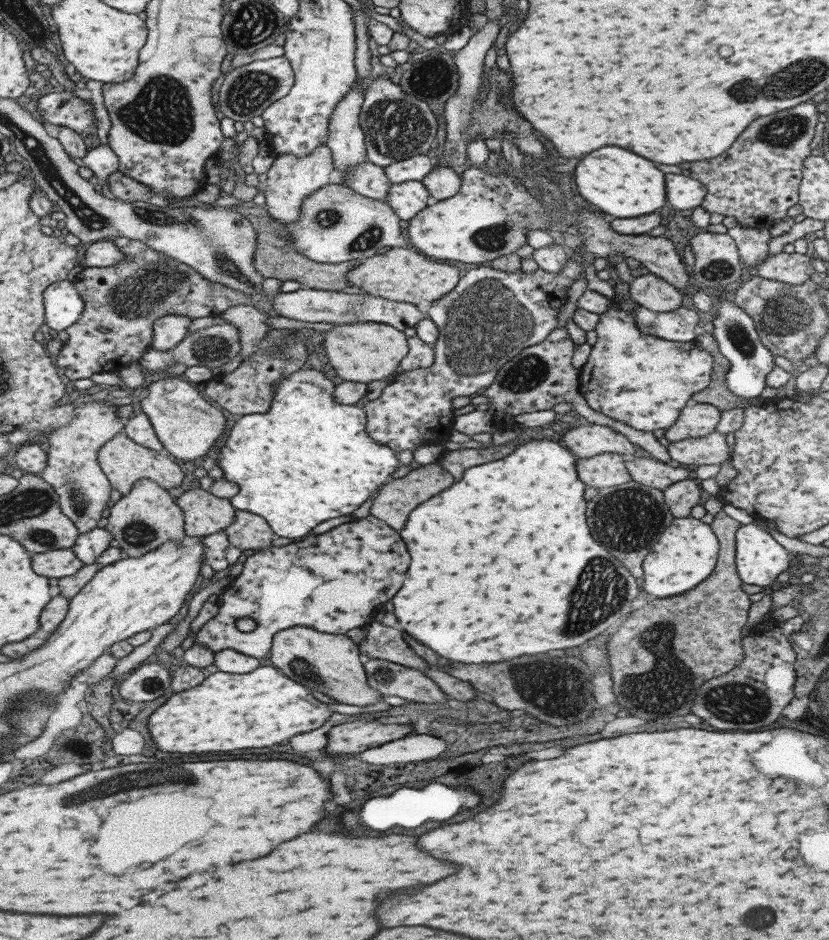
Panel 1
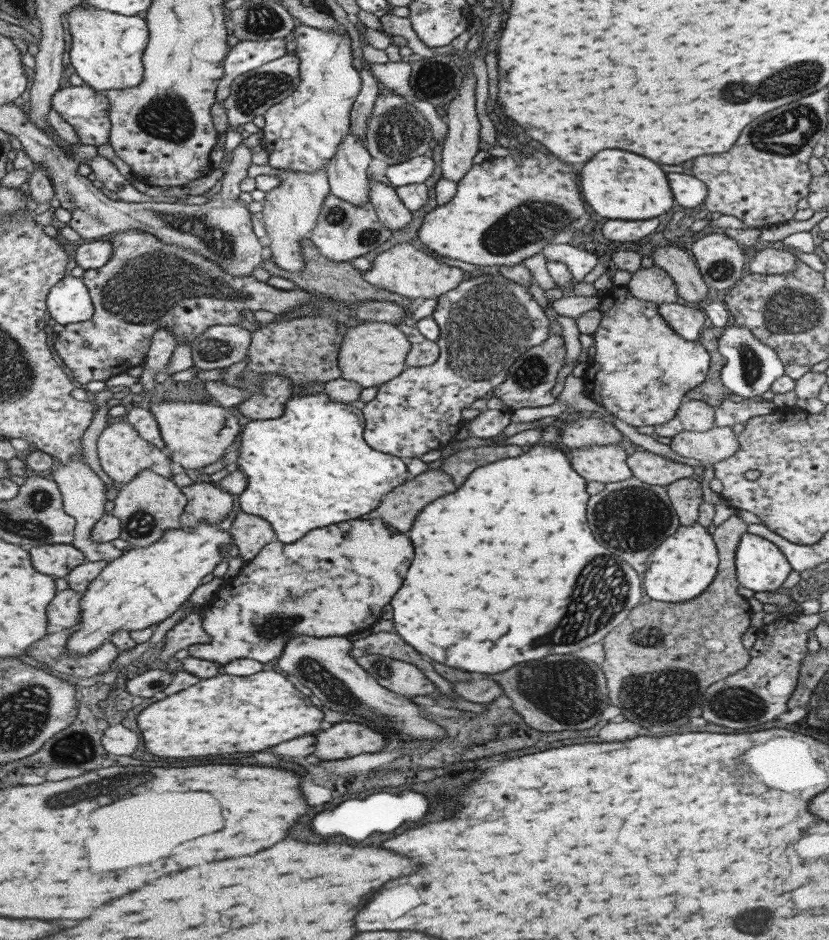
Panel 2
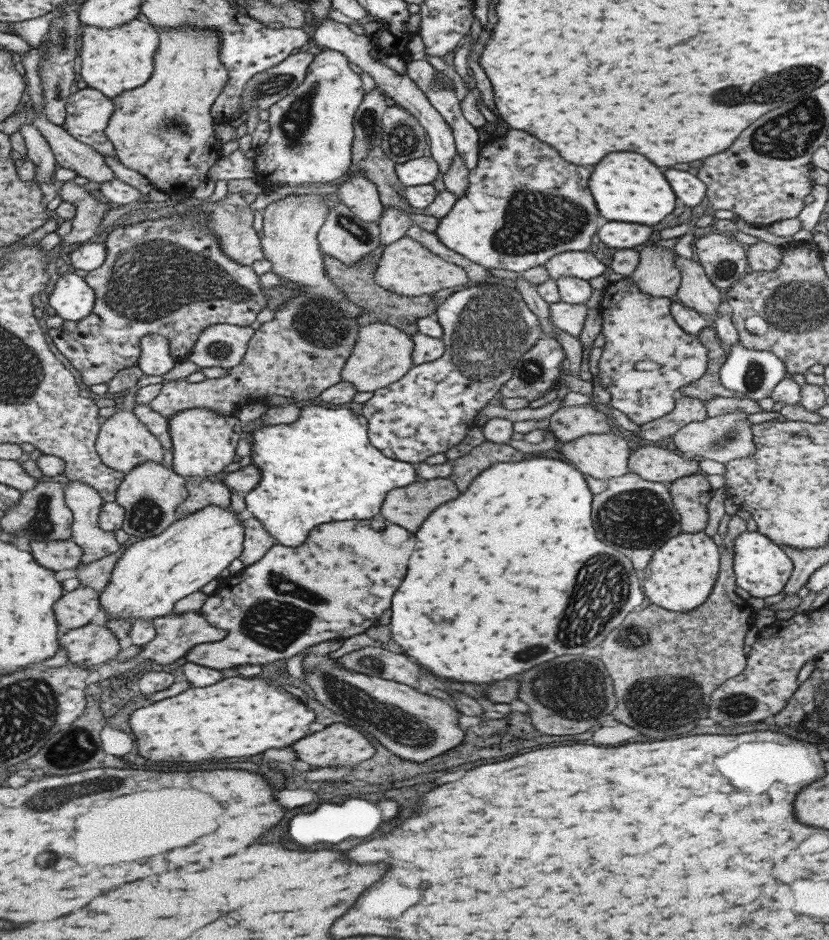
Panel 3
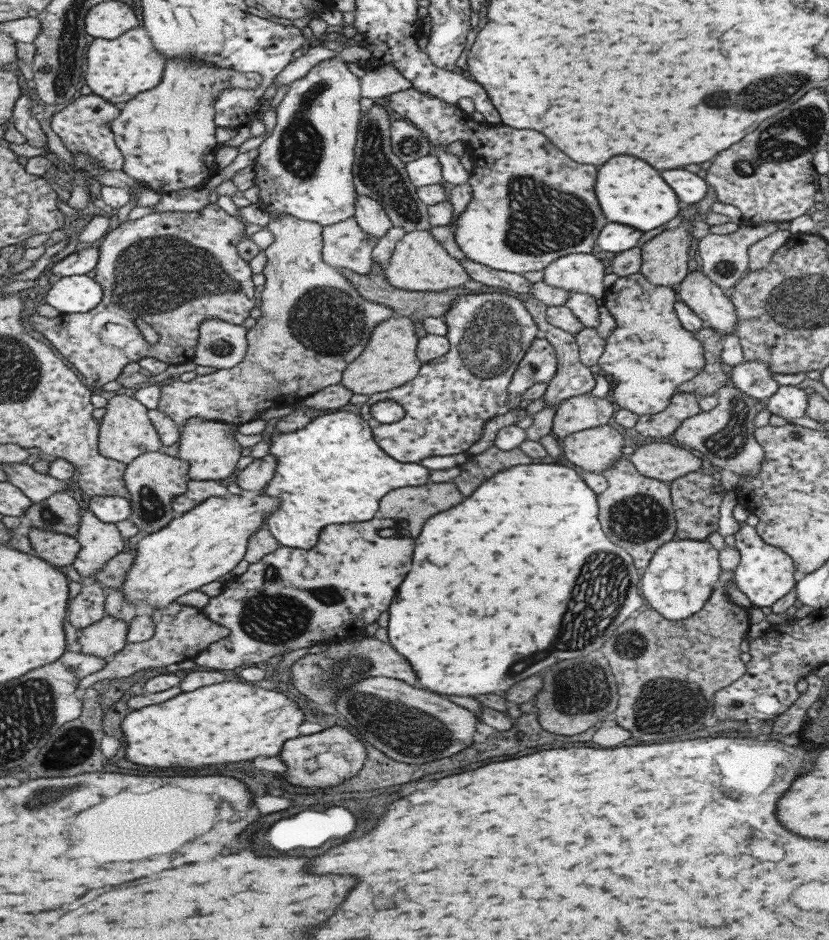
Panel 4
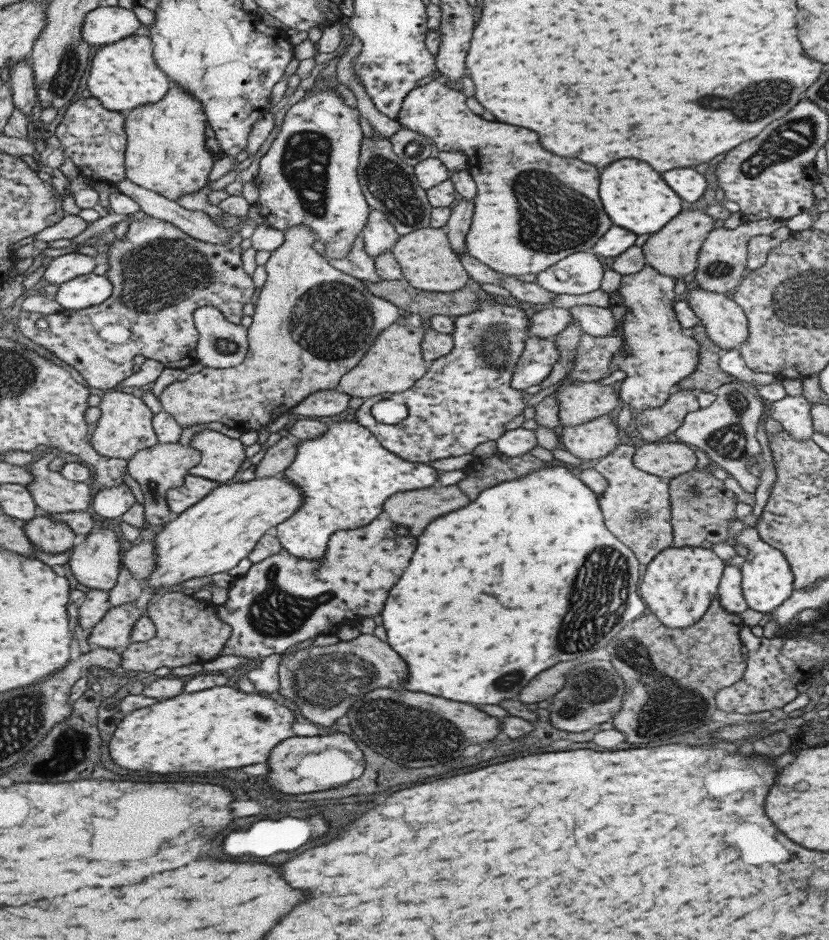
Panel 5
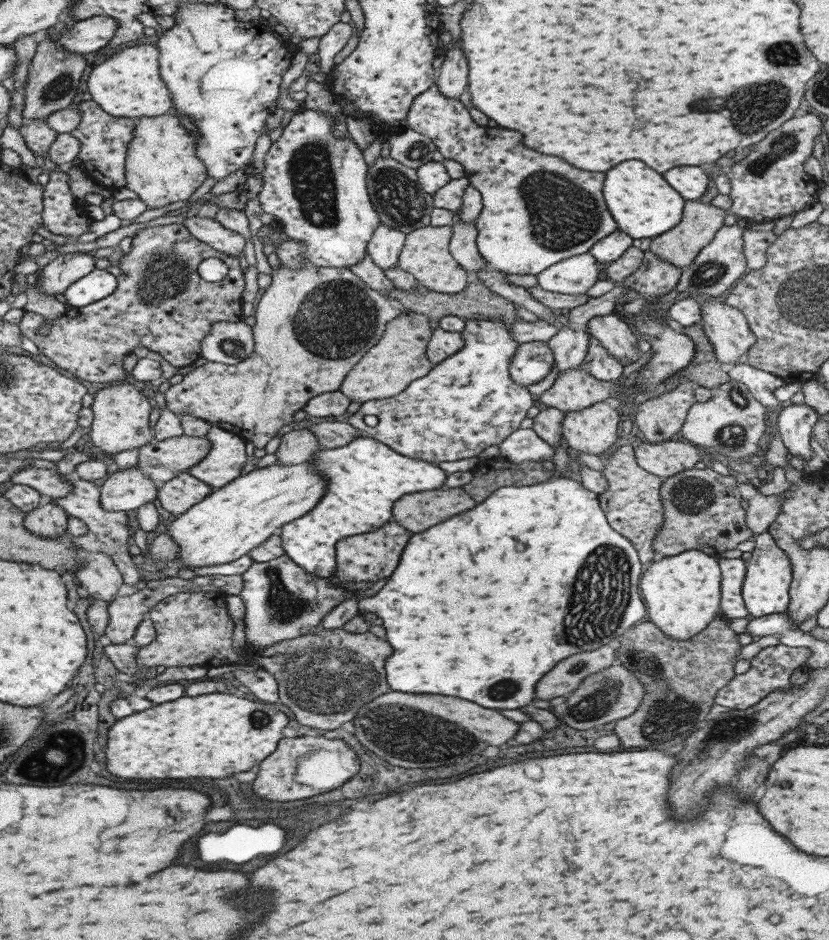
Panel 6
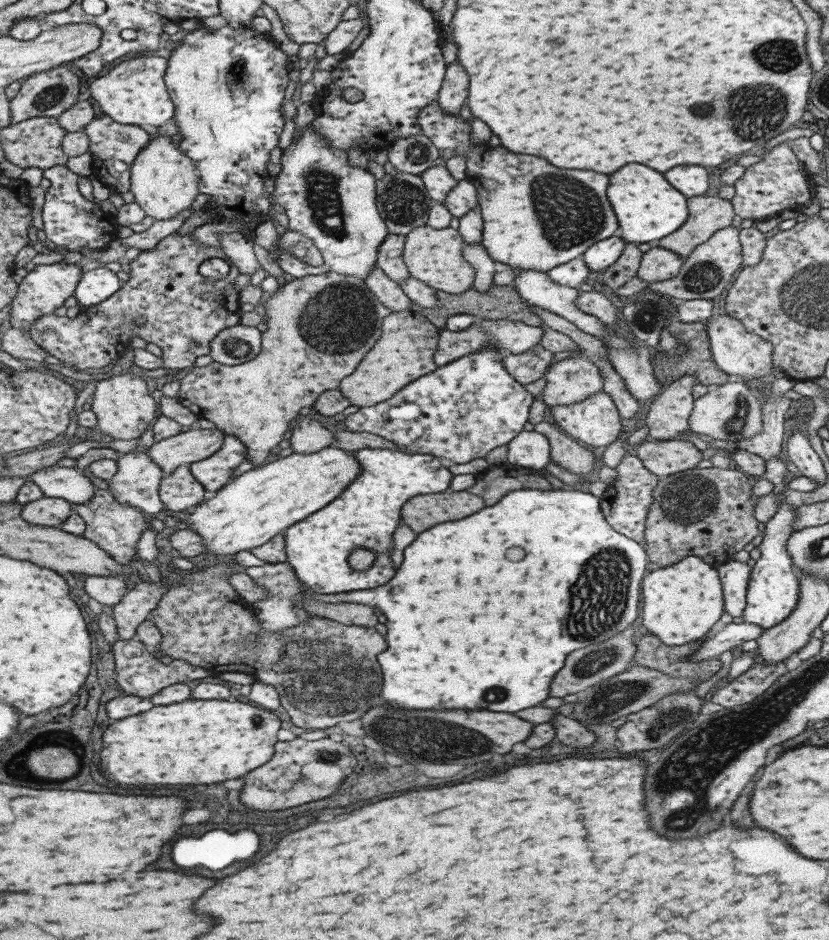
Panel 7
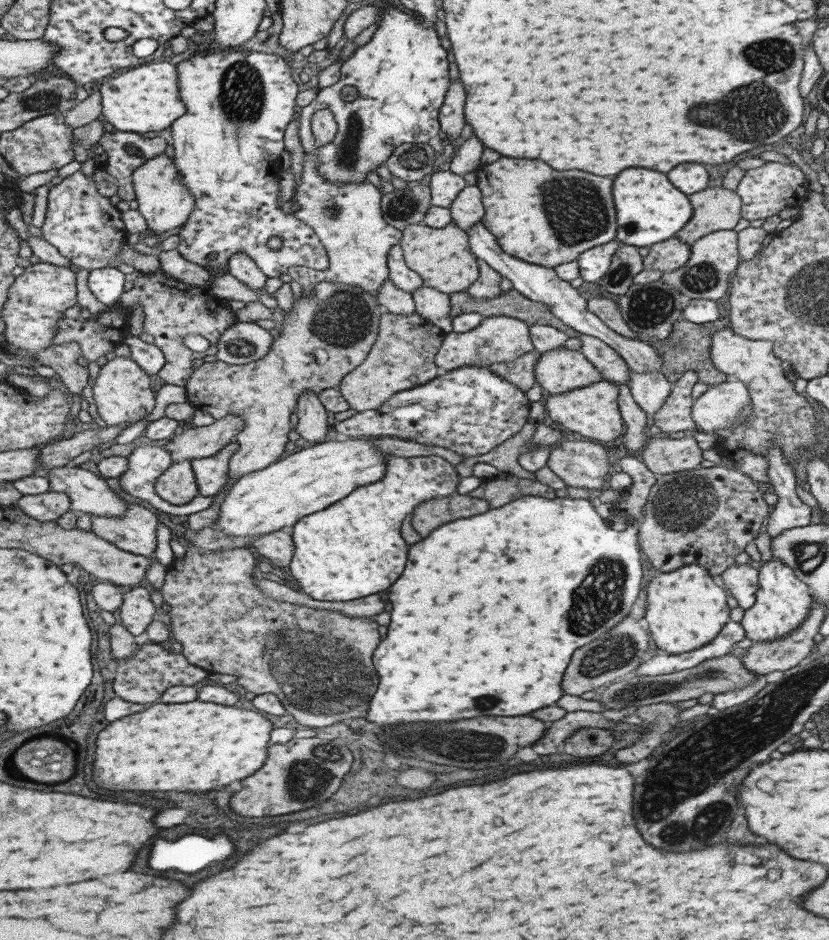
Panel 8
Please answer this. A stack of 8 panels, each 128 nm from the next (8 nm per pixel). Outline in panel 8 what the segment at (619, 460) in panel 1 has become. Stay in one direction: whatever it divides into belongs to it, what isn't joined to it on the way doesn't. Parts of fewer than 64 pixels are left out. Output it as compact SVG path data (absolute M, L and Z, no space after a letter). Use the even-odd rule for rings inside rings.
M600 379L596 383L584 387L576 387L566 393L550 395L545 402L547 420L568 432L578 432L593 440L601 440L604 444L616 448L621 440L624 421L618 406L620 389L616 383Z

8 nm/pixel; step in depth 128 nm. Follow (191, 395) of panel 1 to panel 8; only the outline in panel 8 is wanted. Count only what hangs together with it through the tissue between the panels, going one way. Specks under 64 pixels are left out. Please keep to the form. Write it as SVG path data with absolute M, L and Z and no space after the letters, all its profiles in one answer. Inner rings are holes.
M232 440L212 456L191 460L200 495L214 496L227 484L230 472L229 462L238 450L238 446L239 444Z

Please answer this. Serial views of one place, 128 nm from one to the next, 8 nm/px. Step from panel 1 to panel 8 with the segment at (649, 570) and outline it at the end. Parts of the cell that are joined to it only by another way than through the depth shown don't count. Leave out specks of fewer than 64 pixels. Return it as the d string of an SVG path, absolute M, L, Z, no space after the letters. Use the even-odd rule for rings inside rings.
M696 564L654 577L648 584L647 602L644 620L653 647L660 648L663 654L684 654L702 648L715 640L730 621L728 594L716 578Z

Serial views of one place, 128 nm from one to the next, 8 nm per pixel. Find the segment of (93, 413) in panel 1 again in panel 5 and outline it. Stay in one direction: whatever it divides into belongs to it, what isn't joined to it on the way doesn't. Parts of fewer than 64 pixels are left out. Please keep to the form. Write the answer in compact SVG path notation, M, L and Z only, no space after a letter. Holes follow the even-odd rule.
M108 526L93 530L76 542L69 565L79 584L109 592L117 584L121 543L116 532Z

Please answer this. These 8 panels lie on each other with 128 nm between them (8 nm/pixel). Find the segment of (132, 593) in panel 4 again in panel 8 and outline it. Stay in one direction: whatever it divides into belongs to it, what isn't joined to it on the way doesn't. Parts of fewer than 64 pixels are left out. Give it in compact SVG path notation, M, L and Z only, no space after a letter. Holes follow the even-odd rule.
M335 439L306 445L262 470L244 474L222 500L213 527L238 538L264 536L284 526L293 526L301 518L346 498L356 488L381 482L385 478L386 456L389 454L374 447L372 439Z

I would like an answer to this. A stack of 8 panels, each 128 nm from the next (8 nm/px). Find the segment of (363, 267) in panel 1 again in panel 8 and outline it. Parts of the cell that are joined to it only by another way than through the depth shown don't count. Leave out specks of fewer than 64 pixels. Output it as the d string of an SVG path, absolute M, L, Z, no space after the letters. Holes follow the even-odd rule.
M408 224L403 231L403 238L400 242L405 264L411 270L414 270L423 280L424 285L435 288L446 294L466 292L467 288L472 285L479 277L480 270L477 256L471 251L469 246L469 234L459 227L448 224L445 228L429 228L419 224Z

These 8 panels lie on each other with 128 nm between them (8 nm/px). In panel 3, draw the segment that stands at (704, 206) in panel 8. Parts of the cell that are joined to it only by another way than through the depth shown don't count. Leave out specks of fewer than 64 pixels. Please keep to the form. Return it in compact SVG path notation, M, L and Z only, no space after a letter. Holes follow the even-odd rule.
M652 245L646 246L639 254L638 267L631 275L635 284L644 293L672 298L681 284L681 273L674 260L676 251Z

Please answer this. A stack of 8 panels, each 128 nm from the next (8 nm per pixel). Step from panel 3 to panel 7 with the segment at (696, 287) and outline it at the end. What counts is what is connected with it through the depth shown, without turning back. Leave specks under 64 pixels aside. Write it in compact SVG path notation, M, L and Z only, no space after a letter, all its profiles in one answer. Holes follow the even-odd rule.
M728 314L712 316L707 321L707 336L713 361L723 373L736 374L736 376L742 376L744 380L754 380L762 376L766 378L770 370L775 370L772 366L772 344L746 331L740 320Z

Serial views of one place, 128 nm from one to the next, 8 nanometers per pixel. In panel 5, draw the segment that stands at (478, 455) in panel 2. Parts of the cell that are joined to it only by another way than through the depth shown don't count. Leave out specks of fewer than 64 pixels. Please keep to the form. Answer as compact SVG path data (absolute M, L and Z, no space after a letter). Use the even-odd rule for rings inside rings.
M497 453L484 460L476 458L476 462L470 468L472 472L466 471L466 478L458 486L464 490L464 494L468 494L468 498L476 500L476 496L486 488L523 478L522 476L547 466L546 462L531 453L514 457Z

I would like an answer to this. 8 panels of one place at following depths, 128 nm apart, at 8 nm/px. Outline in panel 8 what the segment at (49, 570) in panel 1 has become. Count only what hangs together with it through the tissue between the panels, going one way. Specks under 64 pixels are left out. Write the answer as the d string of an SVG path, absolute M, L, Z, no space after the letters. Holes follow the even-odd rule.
M48 491L35 495L22 495L16 506L36 520L55 521L71 509L71 502L68 493Z

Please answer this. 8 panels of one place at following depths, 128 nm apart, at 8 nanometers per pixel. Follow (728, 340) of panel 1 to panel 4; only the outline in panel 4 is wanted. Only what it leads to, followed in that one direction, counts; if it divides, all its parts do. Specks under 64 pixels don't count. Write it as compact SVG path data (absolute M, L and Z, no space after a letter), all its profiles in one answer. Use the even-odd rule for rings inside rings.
M742 360L738 366L731 368L729 383L761 403L776 394L779 388L768 364L760 360Z

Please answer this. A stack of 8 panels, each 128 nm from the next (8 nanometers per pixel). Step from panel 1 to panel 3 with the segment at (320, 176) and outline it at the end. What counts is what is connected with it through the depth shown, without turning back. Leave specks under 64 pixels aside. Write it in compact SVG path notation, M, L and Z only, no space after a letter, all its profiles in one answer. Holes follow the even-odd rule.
M233 151L228 155L221 156L218 162L210 168L209 180L238 180L238 178L254 178L256 176L256 164L252 155ZM324 194L289 195L281 201L270 204L262 211L264 215L264 238L261 239L261 248L264 258L272 263L272 273L276 277L286 279L298 293L275 312L274 318L262 323L254 331L254 335L247 347L247 353L238 366L228 369L222 378L209 378L202 382L191 383L184 379L165 381L160 393L148 404L152 410L165 417L174 416L182 410L206 408L216 414L234 415L244 404L254 404L265 401L266 396L278 394L295 398L297 401L310 400L321 396L321 392L340 382L340 370L346 358L352 354L352 348L358 340L358 318L366 311L352 303L342 289L333 284L327 276L323 252L320 251L317 240L321 227L325 224L328 208L323 204Z

